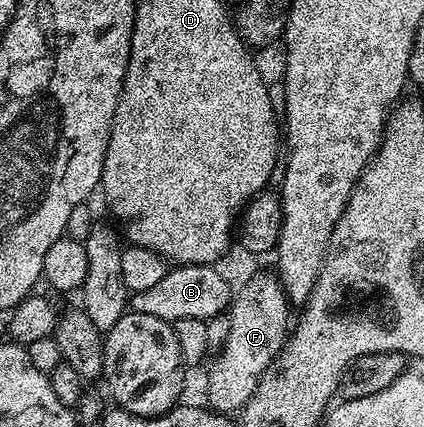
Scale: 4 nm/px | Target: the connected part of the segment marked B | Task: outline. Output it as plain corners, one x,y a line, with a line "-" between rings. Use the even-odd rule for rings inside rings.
186,263
166,270
163,281
151,289
130,294
128,310
159,317
165,323
175,324
184,319
210,320
222,314
231,303
231,284
216,266
208,263

